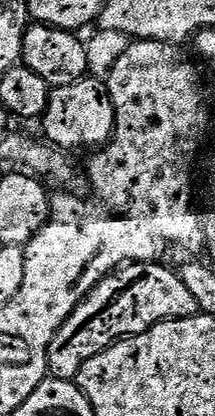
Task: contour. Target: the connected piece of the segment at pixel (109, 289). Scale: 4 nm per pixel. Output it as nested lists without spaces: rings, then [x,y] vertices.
[[[164,263],[152,264],[126,264],[120,270],[108,276],[89,297],[80,304],[69,316],[67,322],[61,327],[56,338],[49,347],[49,370],[56,379],[76,381],[79,370],[87,358],[95,358],[103,350],[107,350],[118,340],[124,340],[127,336],[138,336],[149,329],[161,324],[164,320],[182,320],[188,316],[196,316],[199,305],[195,302],[195,294],[187,290],[187,286],[181,281],[180,275],[169,268],[164,268]]]

